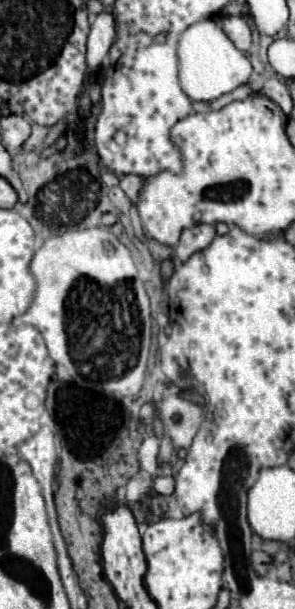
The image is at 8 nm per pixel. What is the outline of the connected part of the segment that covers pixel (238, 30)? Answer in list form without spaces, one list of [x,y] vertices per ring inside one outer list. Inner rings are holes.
[[[222,16],[220,26],[226,32],[226,36],[230,36],[230,40],[234,42],[234,46],[238,50],[246,52],[252,46],[252,30],[250,30],[250,24],[246,22],[246,18],[242,18],[242,16]]]

